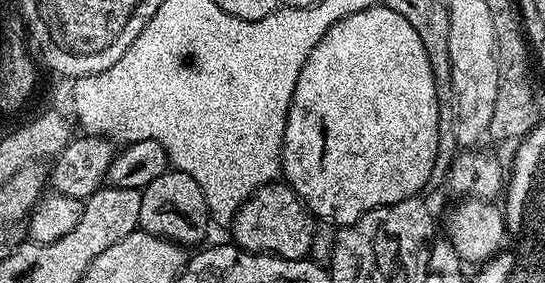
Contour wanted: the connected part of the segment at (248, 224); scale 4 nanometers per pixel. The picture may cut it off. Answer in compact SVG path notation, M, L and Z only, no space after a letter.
M288 183L265 185L235 215L231 223L232 240L240 248L250 253L267 253L288 261L300 261L310 256L312 237L315 228L314 218L306 204L297 196Z

